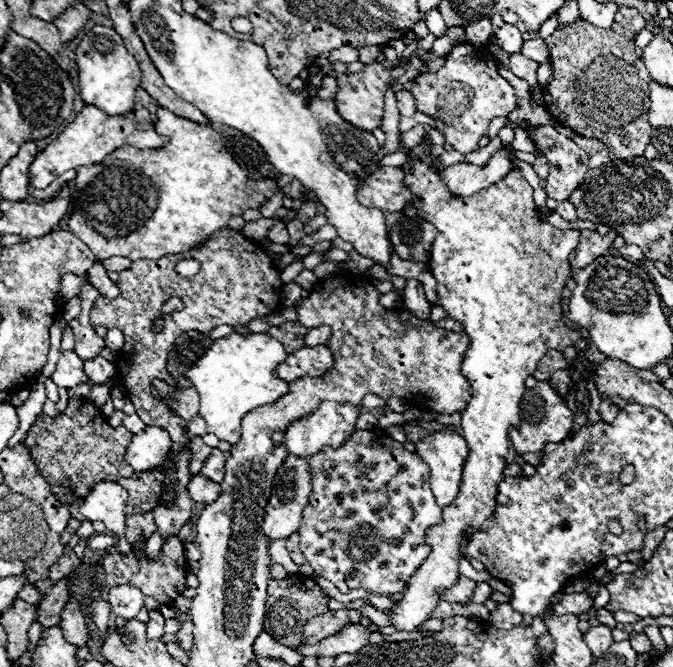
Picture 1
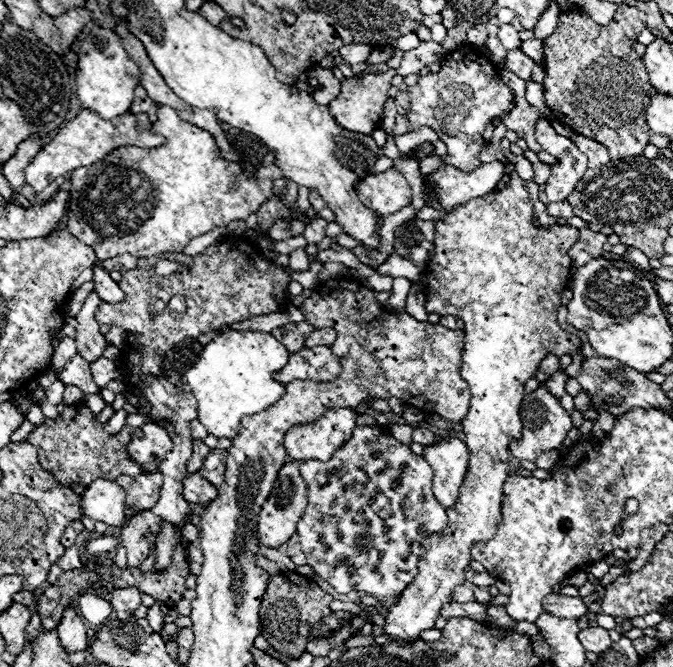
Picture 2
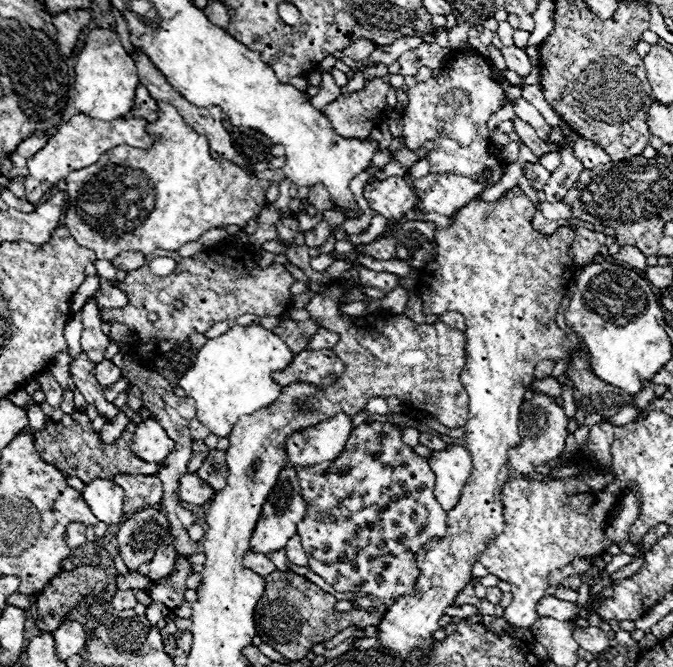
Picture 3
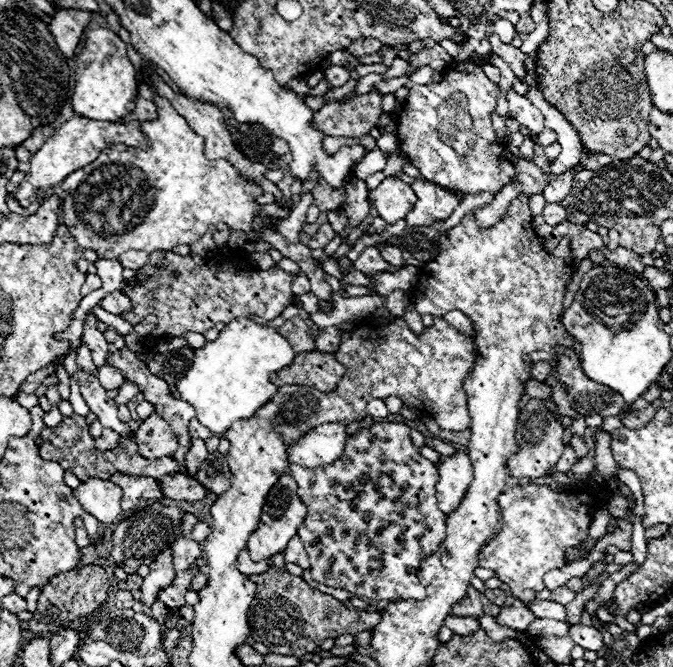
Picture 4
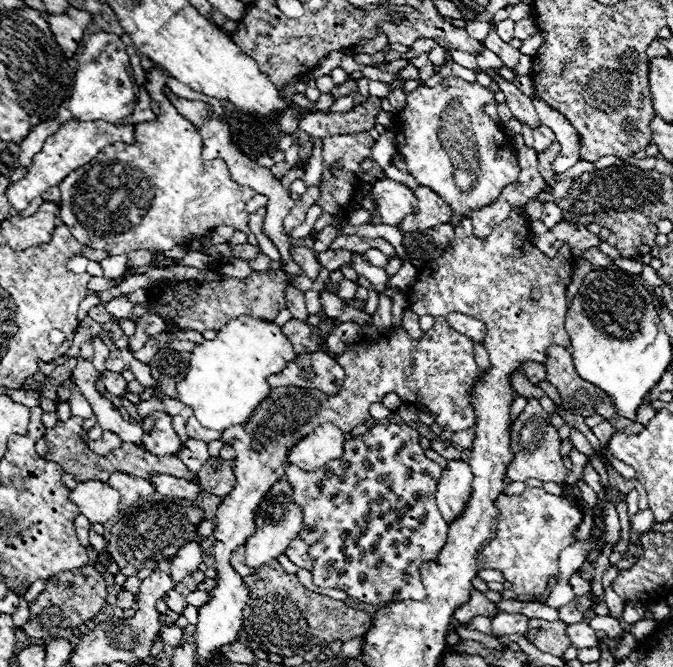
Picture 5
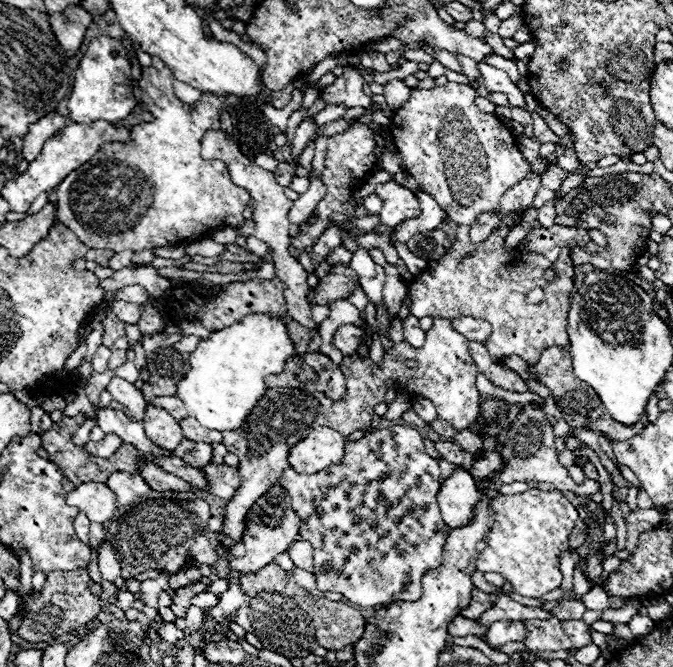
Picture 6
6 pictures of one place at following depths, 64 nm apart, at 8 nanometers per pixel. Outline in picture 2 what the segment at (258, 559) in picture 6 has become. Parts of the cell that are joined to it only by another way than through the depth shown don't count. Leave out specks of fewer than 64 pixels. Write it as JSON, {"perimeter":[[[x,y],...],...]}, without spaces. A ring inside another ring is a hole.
{"perimeter":[[[290,460],[280,468],[276,482],[274,482],[274,490],[272,490],[268,502],[264,502],[264,506],[262,506],[262,512],[258,518],[260,544],[266,548],[276,548],[276,546],[284,544],[292,534],[296,534],[296,526],[306,510],[306,504],[308,504],[308,488],[300,474],[300,462]]]}

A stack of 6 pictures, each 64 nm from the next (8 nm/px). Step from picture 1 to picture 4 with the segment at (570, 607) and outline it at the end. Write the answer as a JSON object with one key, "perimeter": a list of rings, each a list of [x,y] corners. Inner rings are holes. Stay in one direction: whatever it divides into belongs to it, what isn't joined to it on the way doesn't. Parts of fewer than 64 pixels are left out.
{"perimeter":[[[536,600],[528,604],[536,618],[550,618],[550,620],[566,620],[566,606],[552,602],[552,600]]]}

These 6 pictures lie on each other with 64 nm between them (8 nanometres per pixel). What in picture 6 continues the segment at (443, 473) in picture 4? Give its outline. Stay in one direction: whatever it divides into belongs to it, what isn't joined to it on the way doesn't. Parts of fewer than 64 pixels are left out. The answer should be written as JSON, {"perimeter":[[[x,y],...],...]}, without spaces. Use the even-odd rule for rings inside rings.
{"perimeter":[[[456,466],[454,472],[442,482],[438,492],[438,506],[442,518],[450,528],[470,522],[472,508],[480,500],[480,492],[474,484],[474,478],[462,466]]]}

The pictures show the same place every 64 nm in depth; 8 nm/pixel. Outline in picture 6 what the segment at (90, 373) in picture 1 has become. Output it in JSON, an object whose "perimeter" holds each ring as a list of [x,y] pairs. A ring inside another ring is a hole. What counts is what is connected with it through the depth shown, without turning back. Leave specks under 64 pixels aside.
{"perimeter":[[[114,376],[108,384],[108,392],[112,394],[114,400],[118,400],[124,410],[134,418],[134,420],[144,420],[144,412],[146,412],[146,400],[144,400],[144,394],[134,388],[134,384],[126,382],[124,378],[118,378]]]}

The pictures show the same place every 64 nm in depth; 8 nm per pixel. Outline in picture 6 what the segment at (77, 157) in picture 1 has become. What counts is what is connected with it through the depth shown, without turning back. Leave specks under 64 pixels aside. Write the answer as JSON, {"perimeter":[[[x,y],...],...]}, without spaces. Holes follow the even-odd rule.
{"perimeter":[[[72,122],[72,124],[64,126],[60,132],[56,132],[52,138],[48,138],[44,142],[42,152],[38,154],[38,158],[34,162],[28,164],[28,170],[4,186],[2,194],[4,194],[10,210],[12,212],[26,212],[28,206],[32,204],[32,200],[40,192],[48,192],[48,190],[56,188],[72,170],[76,170],[84,162],[88,162],[100,150],[100,146],[106,142],[130,142],[130,130],[116,128],[110,122],[92,122],[88,126]]]}

